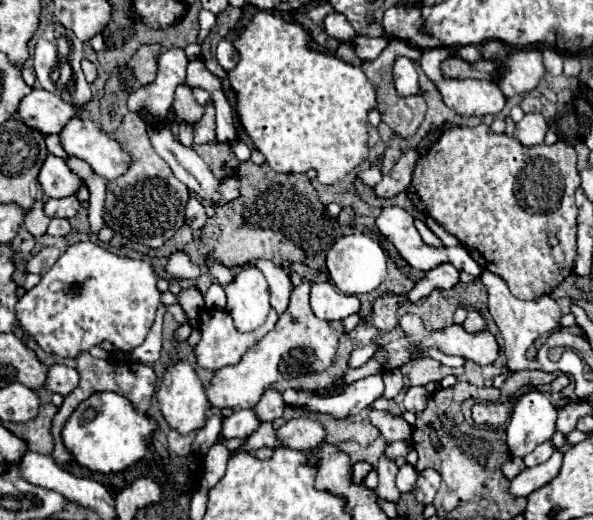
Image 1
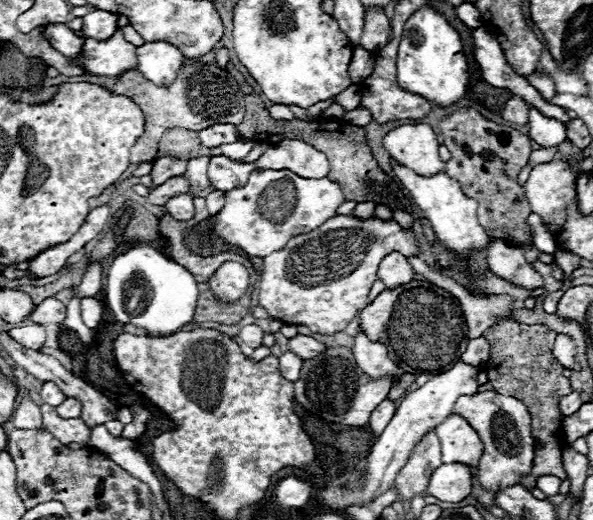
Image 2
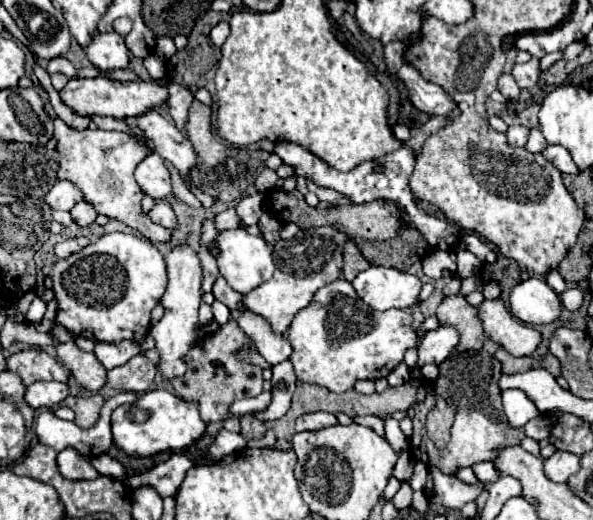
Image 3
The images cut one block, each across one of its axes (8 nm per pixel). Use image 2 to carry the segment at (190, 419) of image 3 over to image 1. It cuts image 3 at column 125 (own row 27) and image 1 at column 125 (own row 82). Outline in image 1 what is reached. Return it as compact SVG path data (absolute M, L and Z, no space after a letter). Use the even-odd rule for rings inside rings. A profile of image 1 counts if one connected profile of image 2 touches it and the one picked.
M96 392L84 400L62 428L62 442L72 458L90 472L116 474L138 462L148 452L148 440L158 424L148 416L138 416L134 406L116 392Z

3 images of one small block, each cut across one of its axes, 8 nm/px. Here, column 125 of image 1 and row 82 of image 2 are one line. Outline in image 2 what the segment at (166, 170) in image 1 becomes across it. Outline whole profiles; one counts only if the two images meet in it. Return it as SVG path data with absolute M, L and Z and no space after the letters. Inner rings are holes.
M198 60L186 62L180 68L178 78L170 86L156 86L148 82L138 70L128 70L116 78L114 92L128 96L144 112L144 134L136 140L130 150L130 162L152 162L158 154L158 142L166 128L186 128L200 132L212 124L234 124L244 120L244 94L238 82L216 64L200 64Z

